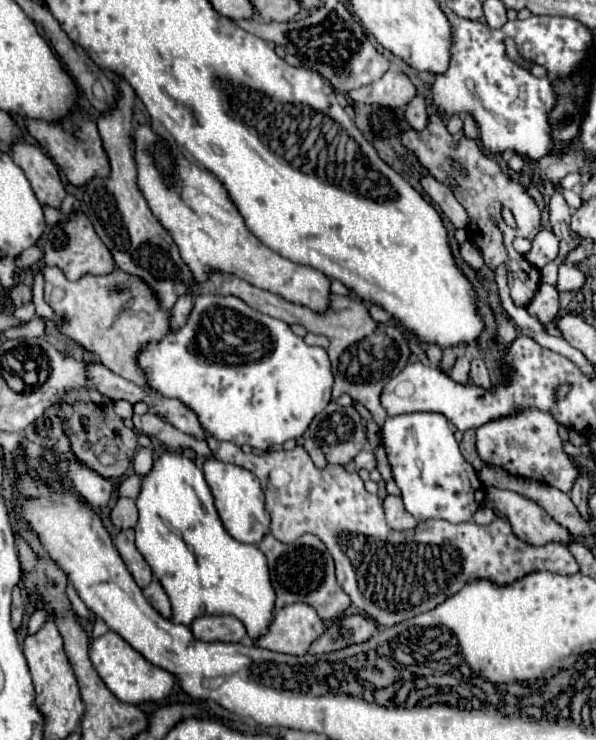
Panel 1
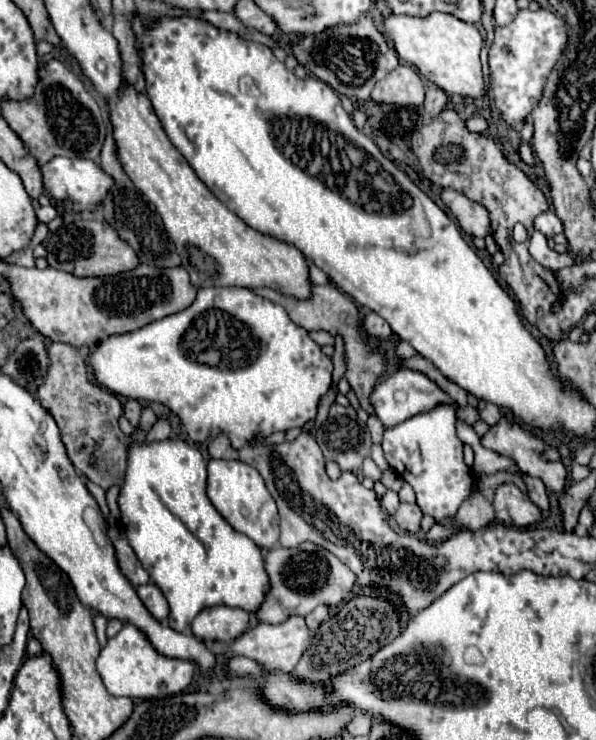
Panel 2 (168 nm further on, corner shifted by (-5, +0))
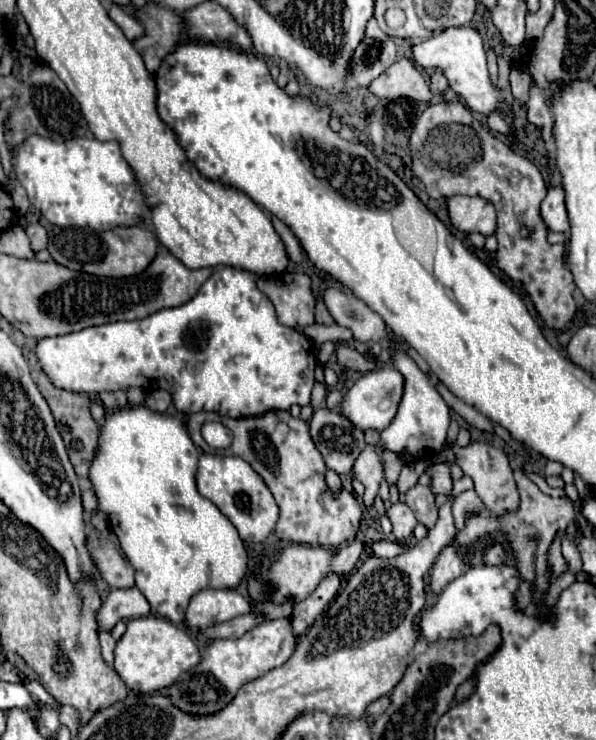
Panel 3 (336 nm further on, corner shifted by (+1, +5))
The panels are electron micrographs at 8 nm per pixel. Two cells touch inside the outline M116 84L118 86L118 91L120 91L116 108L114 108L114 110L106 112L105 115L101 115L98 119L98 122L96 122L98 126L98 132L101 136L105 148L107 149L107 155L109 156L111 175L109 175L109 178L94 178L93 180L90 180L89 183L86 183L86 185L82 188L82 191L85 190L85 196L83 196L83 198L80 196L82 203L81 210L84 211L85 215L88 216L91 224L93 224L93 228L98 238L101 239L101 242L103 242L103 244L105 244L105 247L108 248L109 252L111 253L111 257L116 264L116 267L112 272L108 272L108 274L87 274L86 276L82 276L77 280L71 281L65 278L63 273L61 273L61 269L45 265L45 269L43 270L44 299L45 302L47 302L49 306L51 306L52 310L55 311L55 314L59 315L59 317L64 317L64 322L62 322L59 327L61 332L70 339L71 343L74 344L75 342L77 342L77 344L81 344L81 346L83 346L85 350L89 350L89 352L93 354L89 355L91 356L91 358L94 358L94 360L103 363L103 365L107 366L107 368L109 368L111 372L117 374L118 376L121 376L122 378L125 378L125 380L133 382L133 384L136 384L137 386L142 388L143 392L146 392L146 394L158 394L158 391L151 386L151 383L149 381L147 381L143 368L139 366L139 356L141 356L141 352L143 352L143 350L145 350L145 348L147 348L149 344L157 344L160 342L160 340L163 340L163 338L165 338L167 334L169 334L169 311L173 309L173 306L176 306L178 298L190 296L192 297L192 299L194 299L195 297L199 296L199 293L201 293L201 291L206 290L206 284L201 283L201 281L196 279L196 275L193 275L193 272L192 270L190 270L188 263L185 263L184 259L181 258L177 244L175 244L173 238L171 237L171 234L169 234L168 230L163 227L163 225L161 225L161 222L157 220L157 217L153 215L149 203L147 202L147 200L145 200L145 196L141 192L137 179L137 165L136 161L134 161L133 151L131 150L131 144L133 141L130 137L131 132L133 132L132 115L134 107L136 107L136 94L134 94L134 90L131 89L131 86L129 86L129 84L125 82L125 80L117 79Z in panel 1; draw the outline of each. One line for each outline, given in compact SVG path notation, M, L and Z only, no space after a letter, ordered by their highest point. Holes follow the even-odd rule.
M117 79L116 84L120 91L116 108L101 115L96 122L109 156L111 175L109 178L94 178L83 186L85 196L80 196L81 210L93 224L98 238L108 248L116 267L145 282L162 310L170 311L176 306L178 298L190 296L194 299L206 290L206 284L193 275L188 263L181 258L171 234L153 215L141 192L130 137L133 132L132 115L136 107L136 94L125 80Z
M45 265L44 268L44 299L55 314L64 317L64 322L59 326L61 332L70 339L71 343L77 342L85 350L89 350L93 354L89 356L103 363L111 372L133 382L146 394L158 394L158 391L147 381L143 368L139 366L139 356L149 344L157 344L169 334L169 311L162 310L154 294L150 293L149 286L117 267L108 274L87 274L74 281L67 280L61 273L61 269L57 267Z

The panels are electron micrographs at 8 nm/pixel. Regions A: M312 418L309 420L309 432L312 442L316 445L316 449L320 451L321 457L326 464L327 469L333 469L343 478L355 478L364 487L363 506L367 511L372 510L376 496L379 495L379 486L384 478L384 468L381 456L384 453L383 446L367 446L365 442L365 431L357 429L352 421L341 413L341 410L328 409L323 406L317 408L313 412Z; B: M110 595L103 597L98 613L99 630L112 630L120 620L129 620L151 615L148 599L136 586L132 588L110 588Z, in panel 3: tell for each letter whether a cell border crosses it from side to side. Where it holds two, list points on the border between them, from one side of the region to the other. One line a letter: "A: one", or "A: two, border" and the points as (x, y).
A: two, border (367, 446), (355, 458), (350, 471), (351, 474)
B: one

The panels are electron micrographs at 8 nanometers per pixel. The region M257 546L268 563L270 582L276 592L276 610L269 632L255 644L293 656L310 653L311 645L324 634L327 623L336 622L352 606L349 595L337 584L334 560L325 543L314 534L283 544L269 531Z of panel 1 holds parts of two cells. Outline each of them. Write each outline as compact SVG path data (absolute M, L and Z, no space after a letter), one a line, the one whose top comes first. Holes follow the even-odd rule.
M269 531L257 546L268 563L270 582L276 592L276 609L294 602L307 602L327 624L336 622L352 606L349 595L337 584L336 566L331 554L325 543L314 534L305 534L293 543L283 544Z
M294 602L274 611L269 632L255 644L282 654L303 656L310 653L311 645L324 634L326 625L311 604Z

